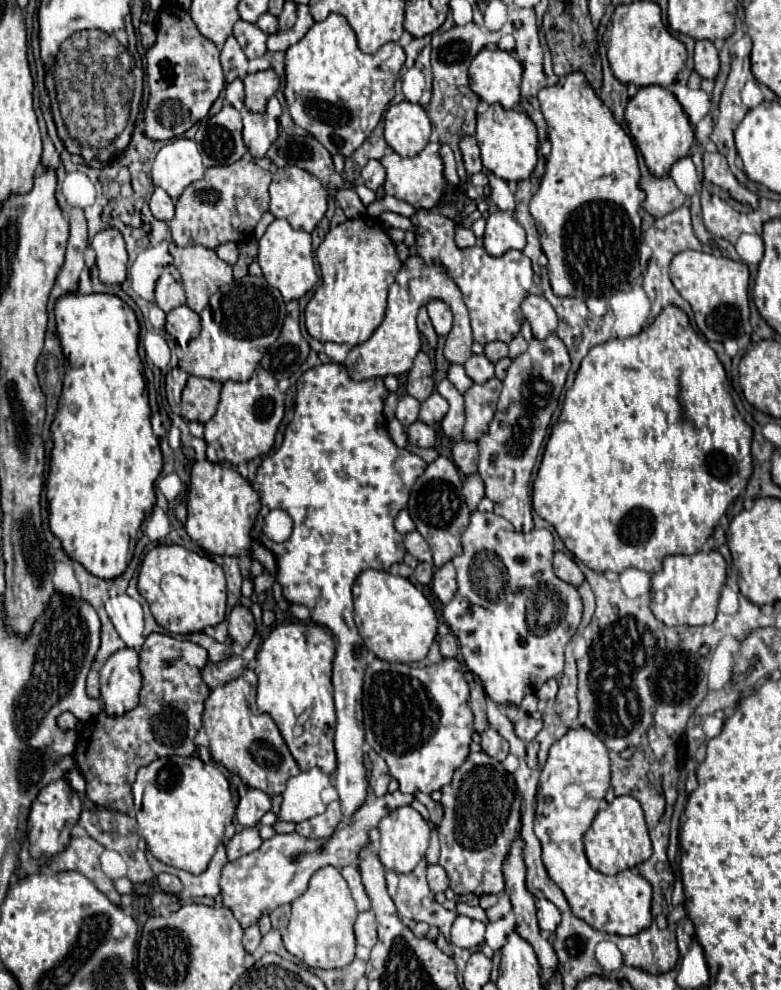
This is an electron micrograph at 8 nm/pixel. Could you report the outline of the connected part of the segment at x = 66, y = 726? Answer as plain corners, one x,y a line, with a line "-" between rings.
61,713
61,715
57,717
57,725
59,725
59,729
63,729
63,731
75,731
75,729
77,729
77,723
79,723
79,719
77,719
73,713

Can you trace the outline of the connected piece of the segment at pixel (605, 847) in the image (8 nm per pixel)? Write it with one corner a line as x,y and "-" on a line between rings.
615,797
605,809
599,809
591,827
583,835
585,853
591,867
605,875
615,875
617,871
631,869
651,857
651,839
647,833
643,809
633,797

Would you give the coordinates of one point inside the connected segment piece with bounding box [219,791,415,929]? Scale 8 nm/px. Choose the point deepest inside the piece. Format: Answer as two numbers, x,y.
278,872

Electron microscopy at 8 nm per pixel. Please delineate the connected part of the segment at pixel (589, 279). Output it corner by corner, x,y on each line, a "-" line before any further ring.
571,73
569,77
561,79
557,85
553,87
545,87
539,93
539,103
541,103
541,111
543,117
547,121
549,127
549,141
551,141
551,155
547,161
547,171
541,179
541,187
539,191
533,195
531,199
531,217
535,219
535,227
539,231
539,241
541,241
541,249
547,255
549,263
547,263
547,271
549,271
549,283
551,289
557,297
575,297
575,299
587,299
587,297
603,297
609,299
613,293
617,291
629,291
633,287
633,281
641,275
639,269
639,245
641,245
641,205
645,201
645,193
639,187
639,165
637,165
637,153
635,153
635,145
631,141
631,137
621,129
621,125
613,119
611,109
595,95
595,91
591,89
591,85
585,81
583,73

